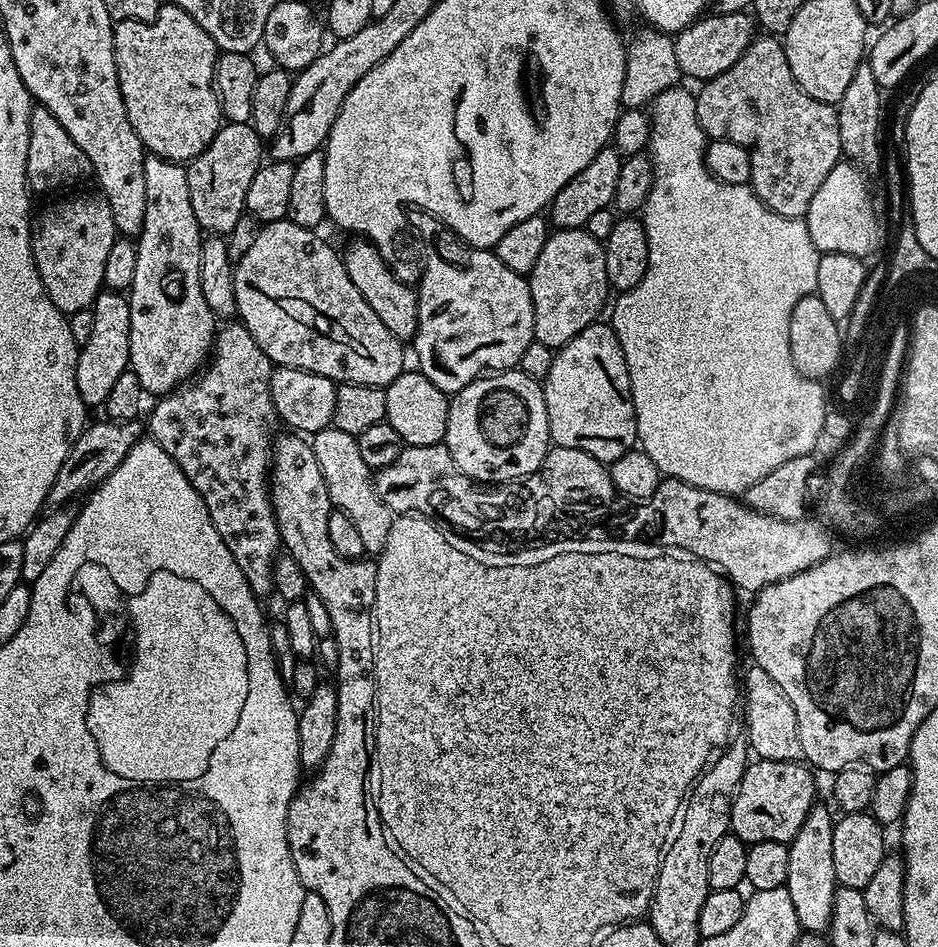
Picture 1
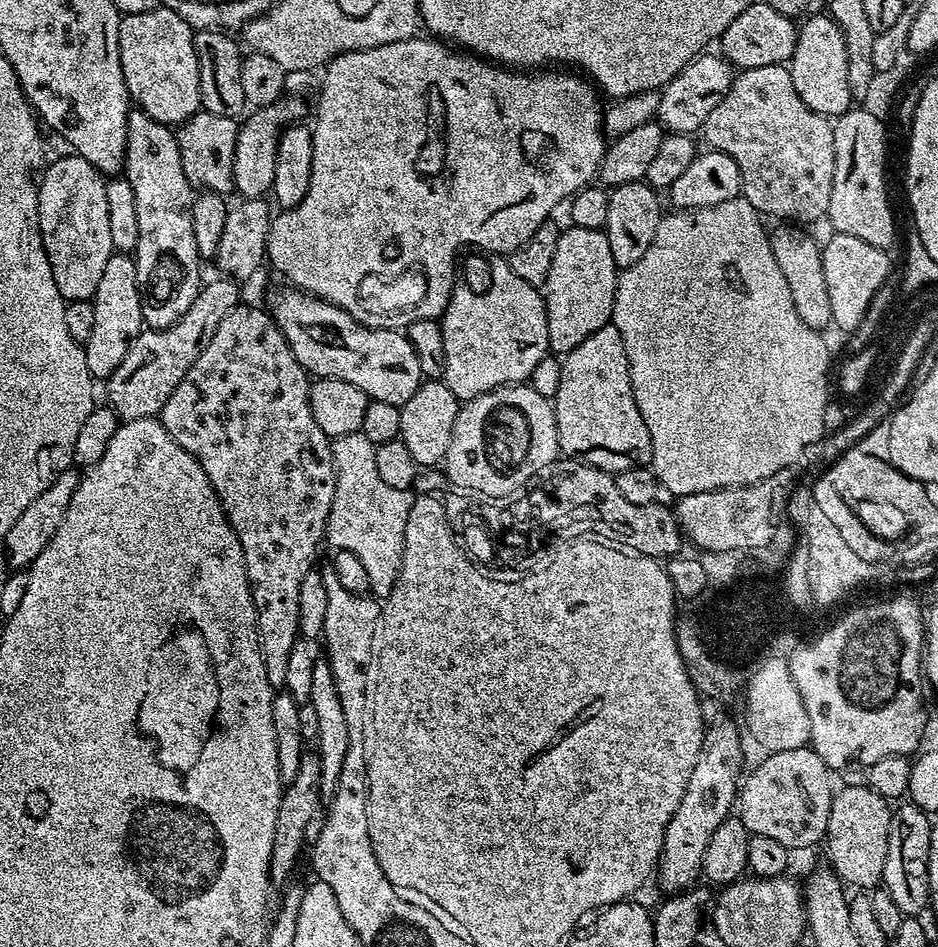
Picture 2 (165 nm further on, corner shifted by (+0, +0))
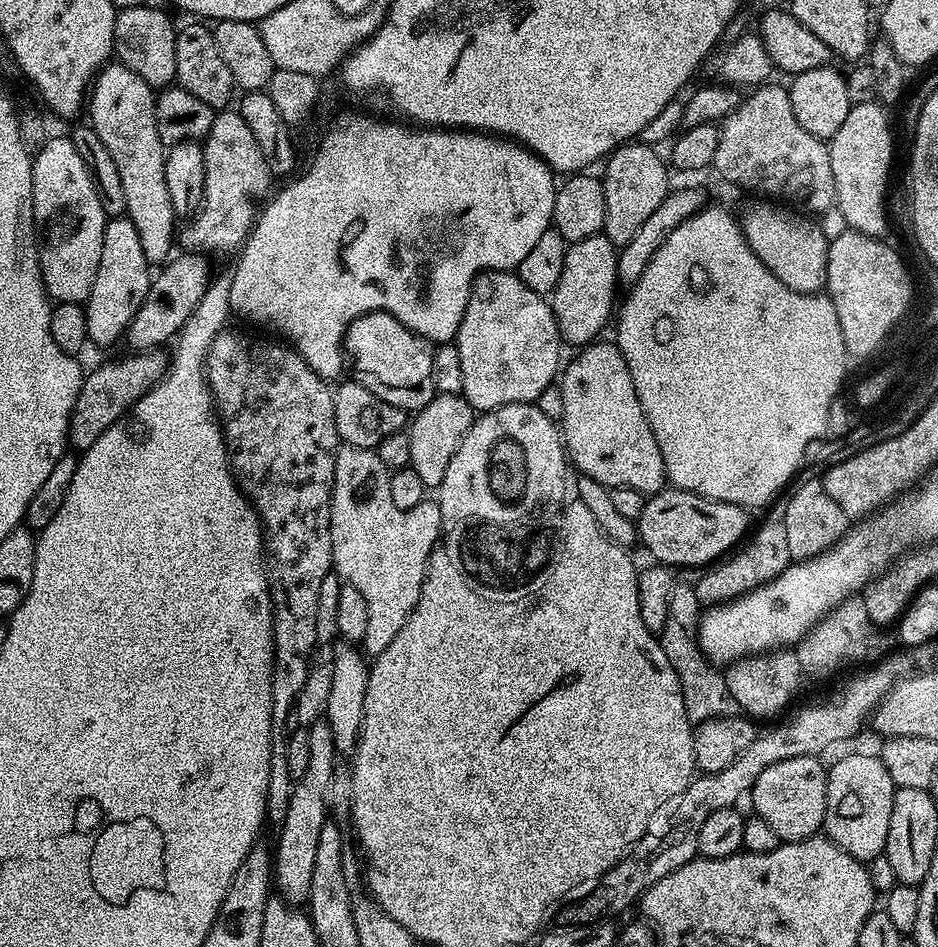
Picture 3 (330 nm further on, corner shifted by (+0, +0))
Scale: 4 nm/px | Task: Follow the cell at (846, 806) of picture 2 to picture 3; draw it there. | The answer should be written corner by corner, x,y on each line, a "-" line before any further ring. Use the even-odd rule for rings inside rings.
879,755
844,756
827,769
826,814
823,831
846,854
856,860
867,862
883,853
886,838
890,834
890,814
894,806
896,785

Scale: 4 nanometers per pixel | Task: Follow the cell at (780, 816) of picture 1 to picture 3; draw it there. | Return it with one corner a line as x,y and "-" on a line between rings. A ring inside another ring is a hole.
815,756
786,758
758,774
758,782
754,782
750,793
751,811
760,816
762,822
767,822
781,841
807,840
823,829
828,773
820,763

